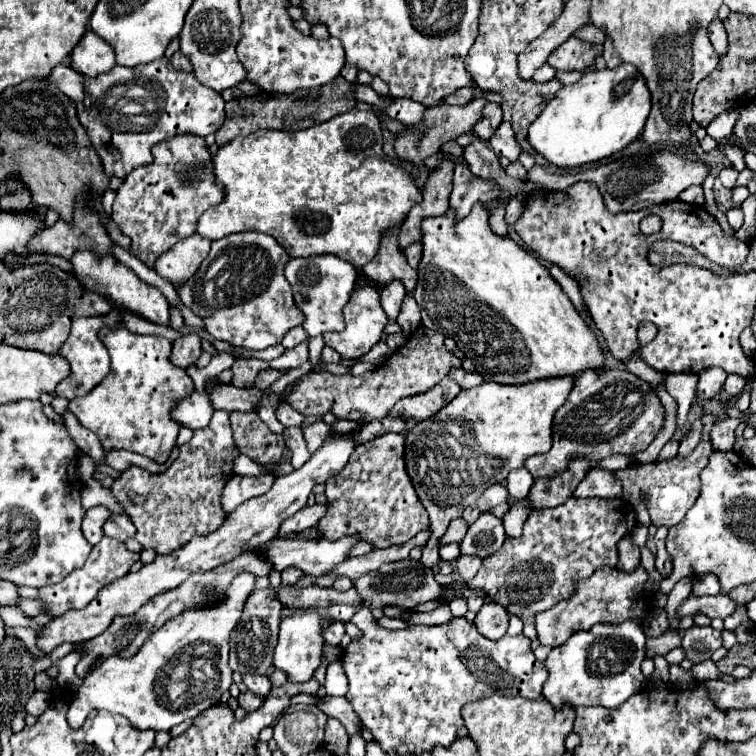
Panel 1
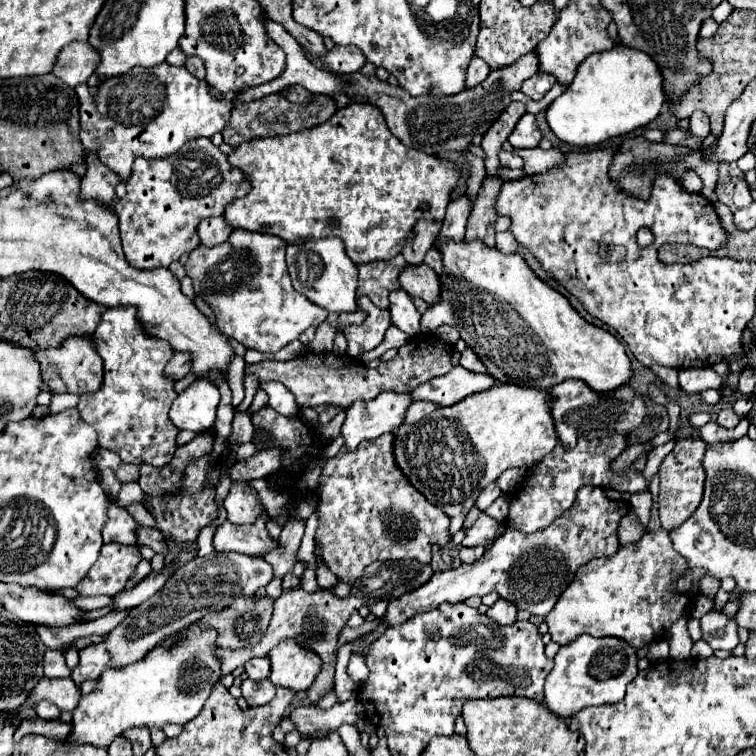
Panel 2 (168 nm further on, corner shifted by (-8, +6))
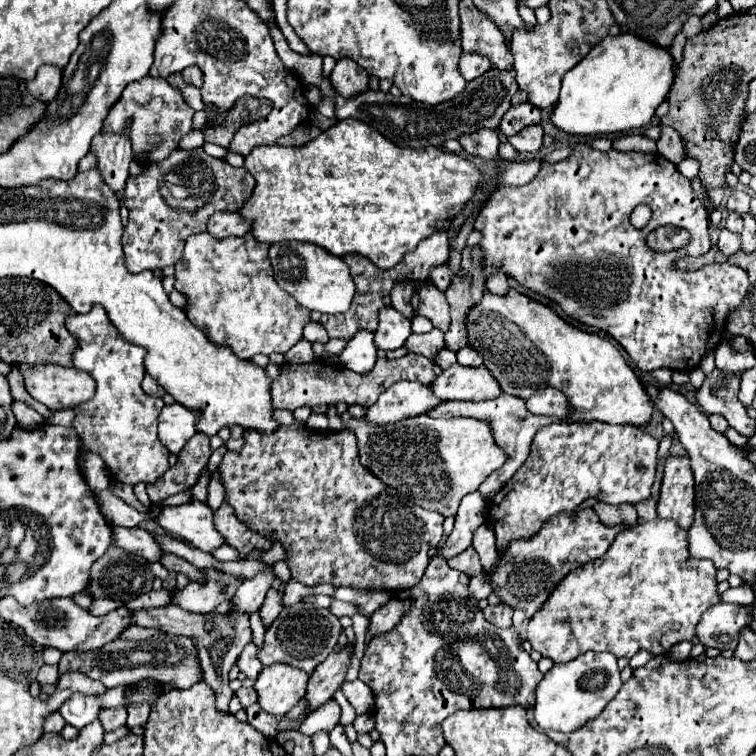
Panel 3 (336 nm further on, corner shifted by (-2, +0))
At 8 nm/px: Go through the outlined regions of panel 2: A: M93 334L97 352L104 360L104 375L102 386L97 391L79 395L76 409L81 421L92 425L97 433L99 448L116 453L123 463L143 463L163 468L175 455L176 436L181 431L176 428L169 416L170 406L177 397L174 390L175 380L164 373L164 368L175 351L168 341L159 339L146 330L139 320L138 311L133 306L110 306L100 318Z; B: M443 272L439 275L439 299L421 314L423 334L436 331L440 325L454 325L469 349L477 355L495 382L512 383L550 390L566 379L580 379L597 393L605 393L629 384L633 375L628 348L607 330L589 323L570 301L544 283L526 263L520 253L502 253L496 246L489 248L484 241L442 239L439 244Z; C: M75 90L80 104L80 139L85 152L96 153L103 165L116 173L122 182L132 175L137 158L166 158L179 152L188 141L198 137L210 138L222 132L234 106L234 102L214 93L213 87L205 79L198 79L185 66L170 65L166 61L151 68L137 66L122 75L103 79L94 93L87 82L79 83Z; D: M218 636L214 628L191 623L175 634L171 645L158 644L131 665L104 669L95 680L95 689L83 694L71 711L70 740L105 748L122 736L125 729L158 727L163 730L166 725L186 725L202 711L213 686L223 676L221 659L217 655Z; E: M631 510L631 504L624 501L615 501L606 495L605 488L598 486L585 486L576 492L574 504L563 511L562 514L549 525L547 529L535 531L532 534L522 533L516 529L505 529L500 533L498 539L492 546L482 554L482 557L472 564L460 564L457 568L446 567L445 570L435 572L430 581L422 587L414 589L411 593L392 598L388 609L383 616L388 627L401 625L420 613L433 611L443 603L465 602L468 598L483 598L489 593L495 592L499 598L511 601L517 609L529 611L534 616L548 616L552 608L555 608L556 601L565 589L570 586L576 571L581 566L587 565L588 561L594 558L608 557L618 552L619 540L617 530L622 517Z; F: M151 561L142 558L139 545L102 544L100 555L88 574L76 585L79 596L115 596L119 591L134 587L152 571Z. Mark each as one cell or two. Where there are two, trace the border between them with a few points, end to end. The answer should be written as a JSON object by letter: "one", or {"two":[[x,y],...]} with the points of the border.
{"A":"one","B":"one","C":"one","D":"one","E":"one","F":{"two":[[142,558],[136,564],[135,570],[125,583],[125,588]]}}

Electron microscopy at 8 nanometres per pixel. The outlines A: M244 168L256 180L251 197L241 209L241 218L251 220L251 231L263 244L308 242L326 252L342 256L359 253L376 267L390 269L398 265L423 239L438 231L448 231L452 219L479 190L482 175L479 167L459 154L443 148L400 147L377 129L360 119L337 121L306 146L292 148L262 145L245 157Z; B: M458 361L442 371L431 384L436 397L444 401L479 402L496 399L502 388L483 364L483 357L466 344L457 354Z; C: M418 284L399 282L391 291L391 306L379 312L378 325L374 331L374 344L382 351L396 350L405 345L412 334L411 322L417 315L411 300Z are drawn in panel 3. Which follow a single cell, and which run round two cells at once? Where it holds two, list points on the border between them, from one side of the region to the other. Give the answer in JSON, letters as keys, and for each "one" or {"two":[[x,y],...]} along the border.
{"A":"one","B":{"two":[[457,363],[459,362],[465,366],[483,364]]},"C":{"two":[[390,306],[395,308],[410,322]]}}

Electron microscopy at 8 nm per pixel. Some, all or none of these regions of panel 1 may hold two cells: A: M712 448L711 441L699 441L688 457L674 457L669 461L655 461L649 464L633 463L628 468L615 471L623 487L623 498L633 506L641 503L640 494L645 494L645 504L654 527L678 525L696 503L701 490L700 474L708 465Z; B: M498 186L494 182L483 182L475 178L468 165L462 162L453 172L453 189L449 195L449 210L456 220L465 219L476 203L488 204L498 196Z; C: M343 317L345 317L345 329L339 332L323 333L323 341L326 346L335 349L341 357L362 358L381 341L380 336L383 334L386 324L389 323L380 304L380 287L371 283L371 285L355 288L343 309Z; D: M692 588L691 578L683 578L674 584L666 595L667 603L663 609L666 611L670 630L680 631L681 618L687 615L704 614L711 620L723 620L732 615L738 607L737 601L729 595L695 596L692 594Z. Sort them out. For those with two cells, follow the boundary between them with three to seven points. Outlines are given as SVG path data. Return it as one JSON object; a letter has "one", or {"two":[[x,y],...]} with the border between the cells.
{"A":"one","B":"one","C":"one","D":{"two":[[691,593],[676,611],[681,617]]}}

